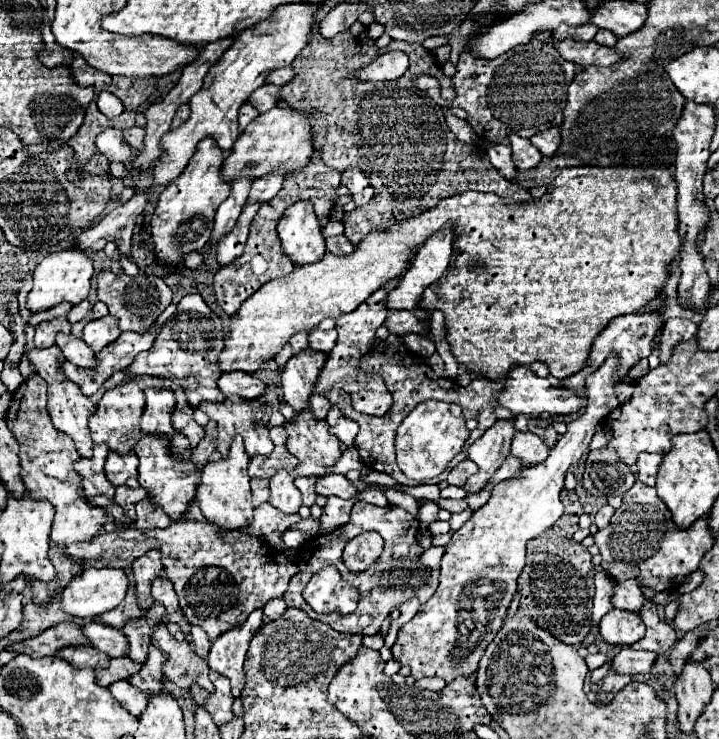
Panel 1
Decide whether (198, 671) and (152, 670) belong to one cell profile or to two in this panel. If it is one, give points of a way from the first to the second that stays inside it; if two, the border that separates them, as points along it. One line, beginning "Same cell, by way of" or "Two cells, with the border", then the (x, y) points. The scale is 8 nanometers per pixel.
Two cells, with the border (153, 643), (154, 646), (157, 646), (165, 654), (166, 663), (164, 666), (164, 674), (166, 678)

